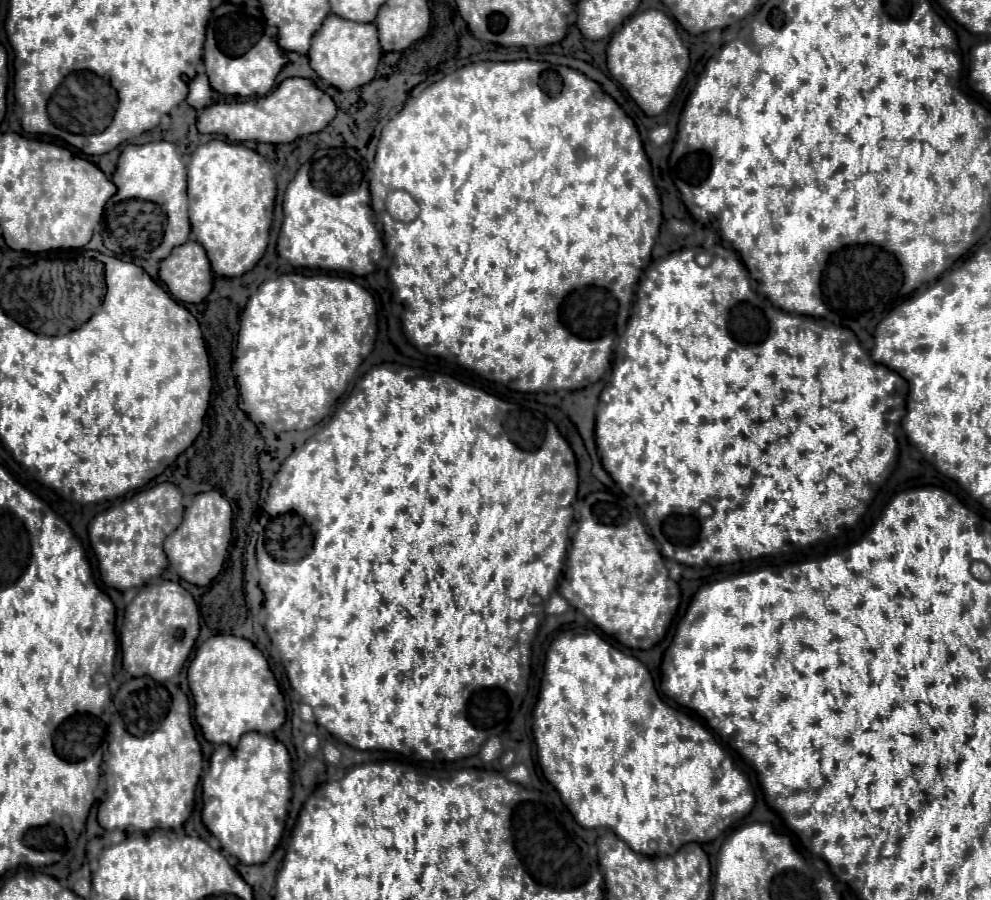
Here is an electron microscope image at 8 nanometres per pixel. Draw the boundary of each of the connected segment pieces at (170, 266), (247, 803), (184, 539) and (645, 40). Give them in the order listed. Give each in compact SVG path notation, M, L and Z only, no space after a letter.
M189 240L161 262L159 278L167 284L171 296L185 304L197 304L213 290L213 272L205 248Z
M247 732L245 736L241 736L235 748L223 744L213 752L207 776L203 778L203 798L205 798L203 818L207 822L207 828L219 838L221 848L237 856L243 864L263 864L269 860L277 842L281 840L287 818L287 806L291 802L289 778L291 778L291 760L287 748L265 734Z
M203 492L197 494L191 502L191 506L185 510L181 526L165 540L165 554L169 558L171 568L187 582L197 586L207 586L215 576L221 572L227 548L231 542L231 522L233 522L233 510L229 500L217 492Z
M645 10L631 16L611 36L607 46L607 68L647 116L657 116L671 104L677 86L687 74L689 48L685 48L677 24L665 12Z

